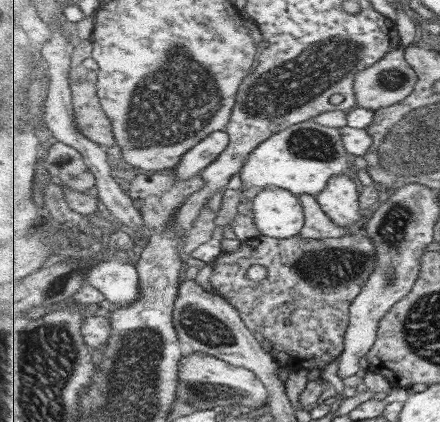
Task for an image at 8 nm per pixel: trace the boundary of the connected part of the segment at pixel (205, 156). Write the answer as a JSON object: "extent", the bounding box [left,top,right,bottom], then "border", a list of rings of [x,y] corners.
{"extent":[175,131,229,181],"border":[[[213,131],[191,148],[183,157],[182,162],[175,168],[175,175],[185,181],[195,175],[200,175],[202,171],[211,165],[229,145],[229,134],[223,131]]]}

